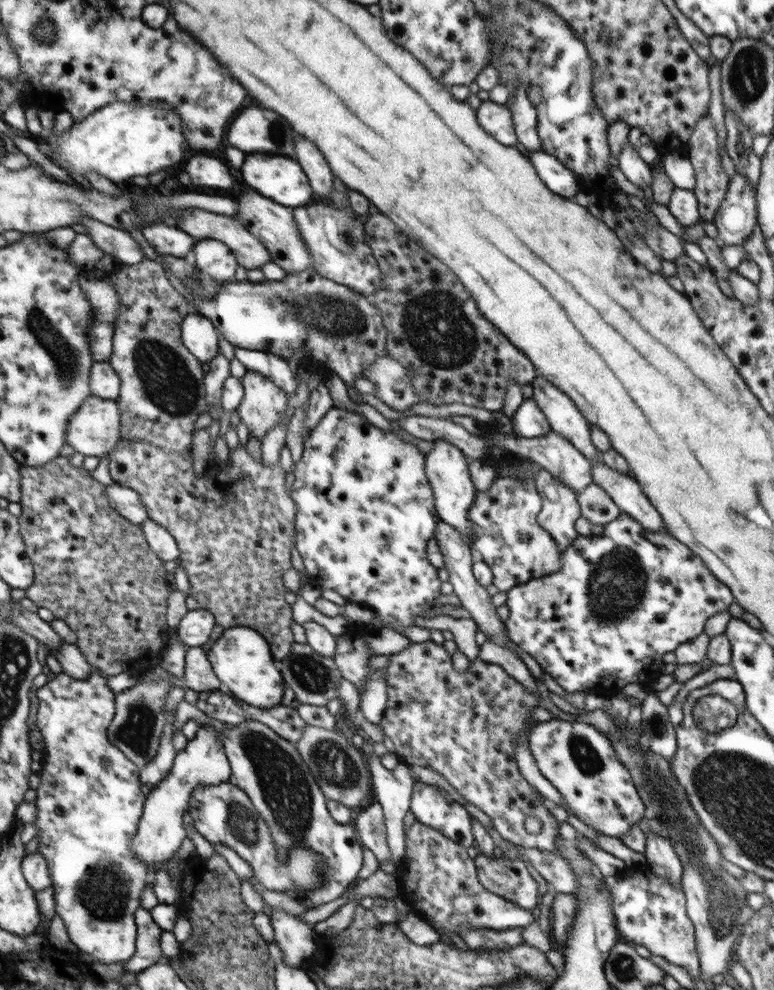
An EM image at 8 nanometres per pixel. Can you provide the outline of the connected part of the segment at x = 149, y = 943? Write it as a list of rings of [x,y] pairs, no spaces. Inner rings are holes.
[[[140,908],[136,912],[138,922],[138,951],[135,957],[126,962],[125,972],[139,973],[141,970],[163,960],[160,939],[163,933],[160,926],[152,919],[150,912]]]

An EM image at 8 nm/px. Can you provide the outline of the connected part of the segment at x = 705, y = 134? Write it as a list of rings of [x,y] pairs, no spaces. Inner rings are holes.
[[[708,114],[698,120],[687,144],[688,155],[686,157],[690,159],[696,175],[696,188],[694,188],[693,194],[697,197],[699,213],[702,221],[713,222],[718,207],[726,198],[731,179],[728,178],[720,162],[719,136],[714,121]]]

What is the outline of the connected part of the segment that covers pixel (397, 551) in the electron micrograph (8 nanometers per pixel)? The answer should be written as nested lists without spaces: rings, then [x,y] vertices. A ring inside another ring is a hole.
[[[333,407],[322,417],[320,423],[316,425],[316,429],[305,438],[302,458],[300,458],[300,462],[295,464],[294,475],[296,478],[289,489],[289,495],[297,508],[295,514],[296,548],[302,557],[308,582],[322,591],[329,588],[335,590],[346,601],[356,602],[364,608],[370,609],[383,624],[381,628],[376,625],[375,630],[390,628],[390,630],[400,633],[402,628],[413,626],[412,619],[416,616],[426,616],[426,613],[435,606],[434,600],[441,595],[440,584],[442,581],[438,577],[438,568],[434,567],[426,557],[426,545],[436,536],[436,528],[438,528],[440,518],[435,509],[433,490],[426,477],[425,464],[425,455],[420,452],[416,444],[404,442],[396,434],[384,432],[384,430],[370,424],[362,415],[342,407]]]

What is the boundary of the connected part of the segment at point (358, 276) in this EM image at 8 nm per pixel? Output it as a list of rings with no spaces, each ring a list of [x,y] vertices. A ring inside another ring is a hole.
[[[314,204],[294,208],[292,214],[300,236],[313,262],[313,270],[328,280],[333,280],[367,298],[376,296],[381,288],[382,271],[365,240],[365,221],[351,209]]]

